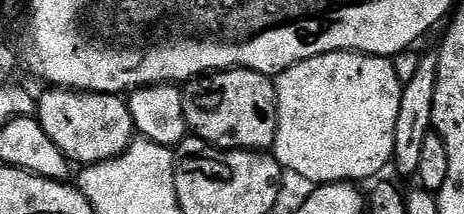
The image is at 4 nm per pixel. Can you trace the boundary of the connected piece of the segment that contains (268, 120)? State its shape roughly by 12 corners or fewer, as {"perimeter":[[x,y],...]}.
{"perimeter":[[247,68],[182,88],[187,129],[213,148],[273,149],[278,90]]}

